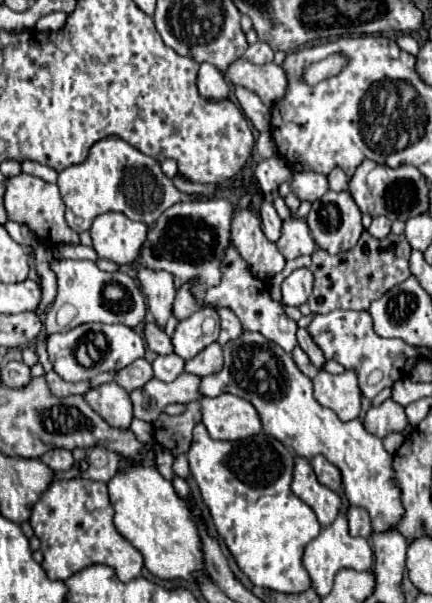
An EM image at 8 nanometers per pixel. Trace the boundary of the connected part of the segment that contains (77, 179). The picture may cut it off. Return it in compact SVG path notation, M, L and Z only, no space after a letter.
M119 137L99 139L89 149L83 163L71 165L59 173L57 185L65 203L65 221L77 233L89 231L93 217L107 211L131 211L133 221L153 225L165 209L183 201L183 193L161 171L159 161Z

